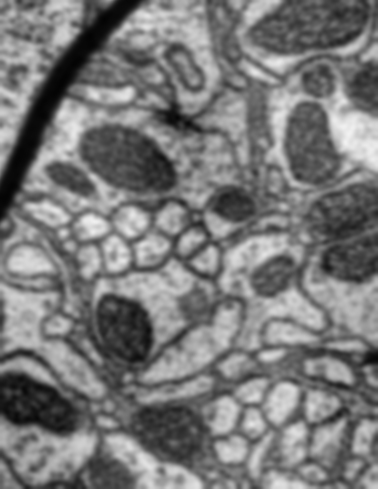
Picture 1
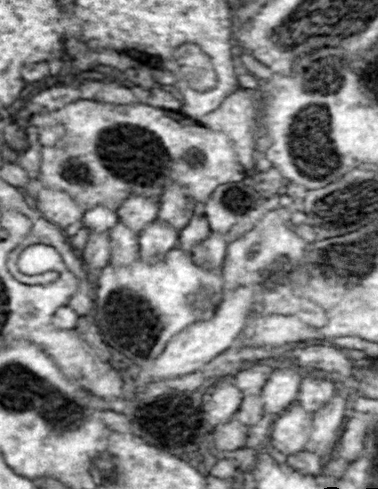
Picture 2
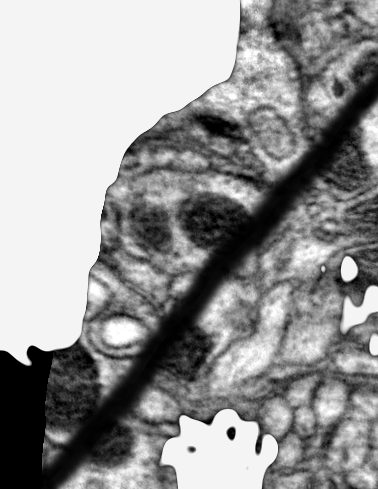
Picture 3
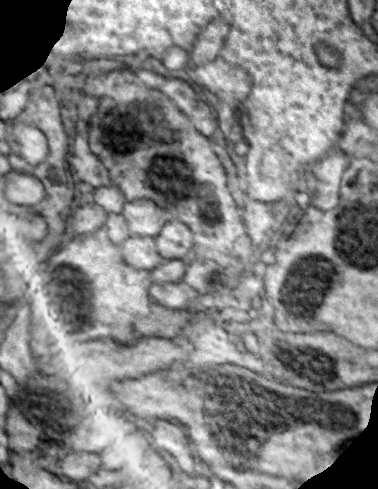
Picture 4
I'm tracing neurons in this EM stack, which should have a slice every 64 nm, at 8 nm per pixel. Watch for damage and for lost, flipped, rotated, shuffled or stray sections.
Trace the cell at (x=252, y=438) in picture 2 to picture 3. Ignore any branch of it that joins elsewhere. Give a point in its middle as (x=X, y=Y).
(x=314, y=444)

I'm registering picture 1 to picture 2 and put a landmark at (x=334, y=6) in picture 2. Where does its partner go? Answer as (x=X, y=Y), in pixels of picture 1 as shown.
(x=324, y=5)

